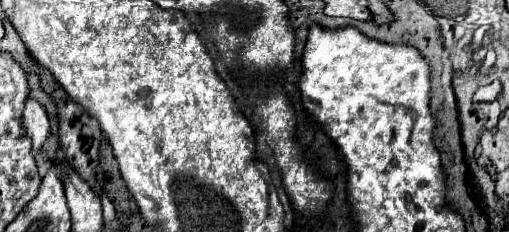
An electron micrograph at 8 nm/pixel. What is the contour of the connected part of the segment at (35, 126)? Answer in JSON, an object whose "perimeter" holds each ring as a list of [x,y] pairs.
{"perimeter":[[[35,99],[25,101],[21,123],[33,141],[33,149],[39,151],[41,145],[45,143],[45,139],[49,137],[49,119],[47,119],[45,109]]]}

